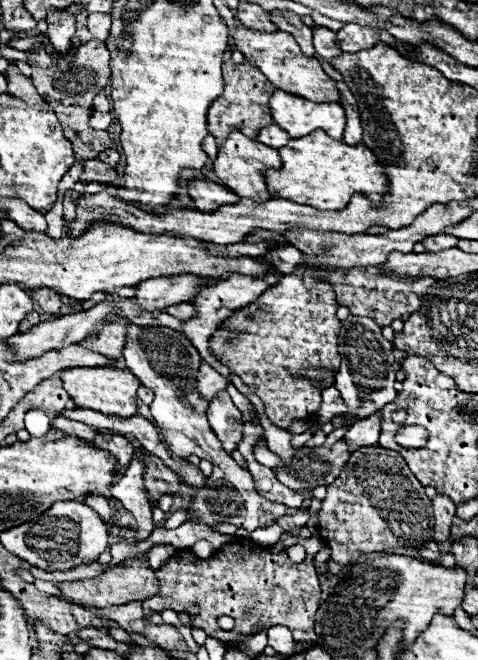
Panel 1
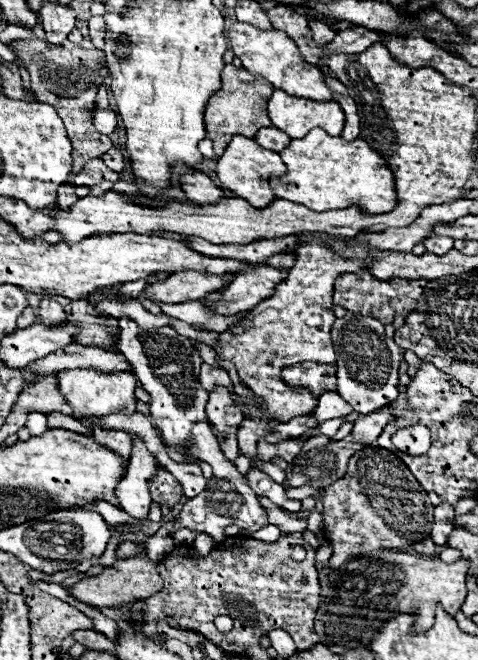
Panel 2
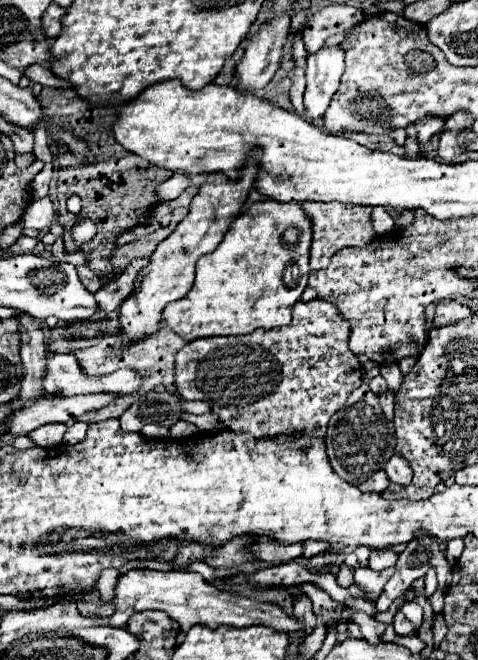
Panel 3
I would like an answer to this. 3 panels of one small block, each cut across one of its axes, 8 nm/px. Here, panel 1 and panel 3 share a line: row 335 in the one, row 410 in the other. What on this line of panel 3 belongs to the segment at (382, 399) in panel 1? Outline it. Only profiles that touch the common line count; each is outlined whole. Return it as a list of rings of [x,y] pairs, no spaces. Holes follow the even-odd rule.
[[[374,362],[364,364],[362,386],[356,392],[352,392],[352,396],[348,398],[344,408],[330,418],[330,426],[324,436],[326,448],[328,448],[328,458],[330,458],[334,472],[354,486],[360,486],[364,480],[368,480],[368,476],[372,476],[372,472],[382,470],[384,464],[392,458],[394,444],[396,444],[394,424],[390,424],[384,418],[384,412],[378,404],[378,396],[368,386],[376,374],[378,374],[378,364],[374,364]]]

